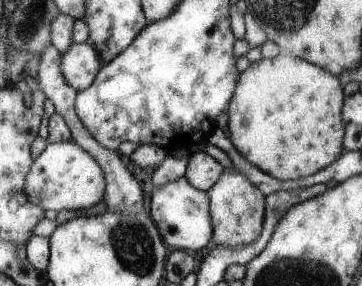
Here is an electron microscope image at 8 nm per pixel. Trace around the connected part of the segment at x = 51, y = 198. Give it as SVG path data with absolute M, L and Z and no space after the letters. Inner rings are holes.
M48 142L45 150L32 162L27 176L28 198L41 210L55 212L73 212L87 210L103 201L107 179L104 169L94 156L90 155L80 144L69 142Z

